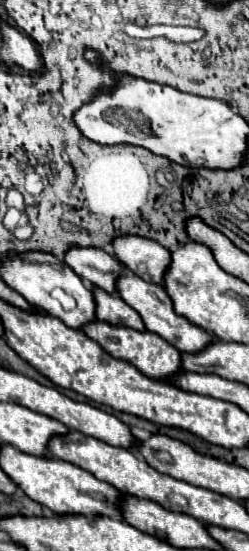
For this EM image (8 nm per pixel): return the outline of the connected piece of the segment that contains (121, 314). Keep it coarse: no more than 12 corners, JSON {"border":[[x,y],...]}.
{"border":[[99,287],[95,297],[97,319],[145,327],[139,313],[119,295]]}

